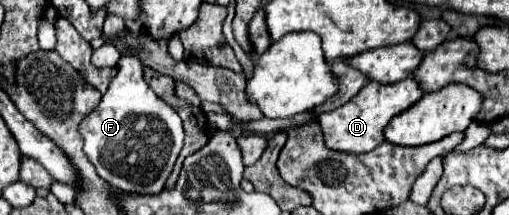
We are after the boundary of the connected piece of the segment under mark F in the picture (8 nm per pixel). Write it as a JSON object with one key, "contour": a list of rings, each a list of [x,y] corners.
{"contour":[[[121,56],[117,64],[119,72],[111,80],[107,92],[93,112],[89,112],[79,124],[79,132],[83,136],[83,152],[89,162],[95,166],[97,174],[113,188],[121,192],[137,192],[137,194],[159,194],[165,188],[165,182],[173,170],[173,164],[183,148],[183,126],[179,114],[169,108],[143,80],[143,64],[135,56]]]}

